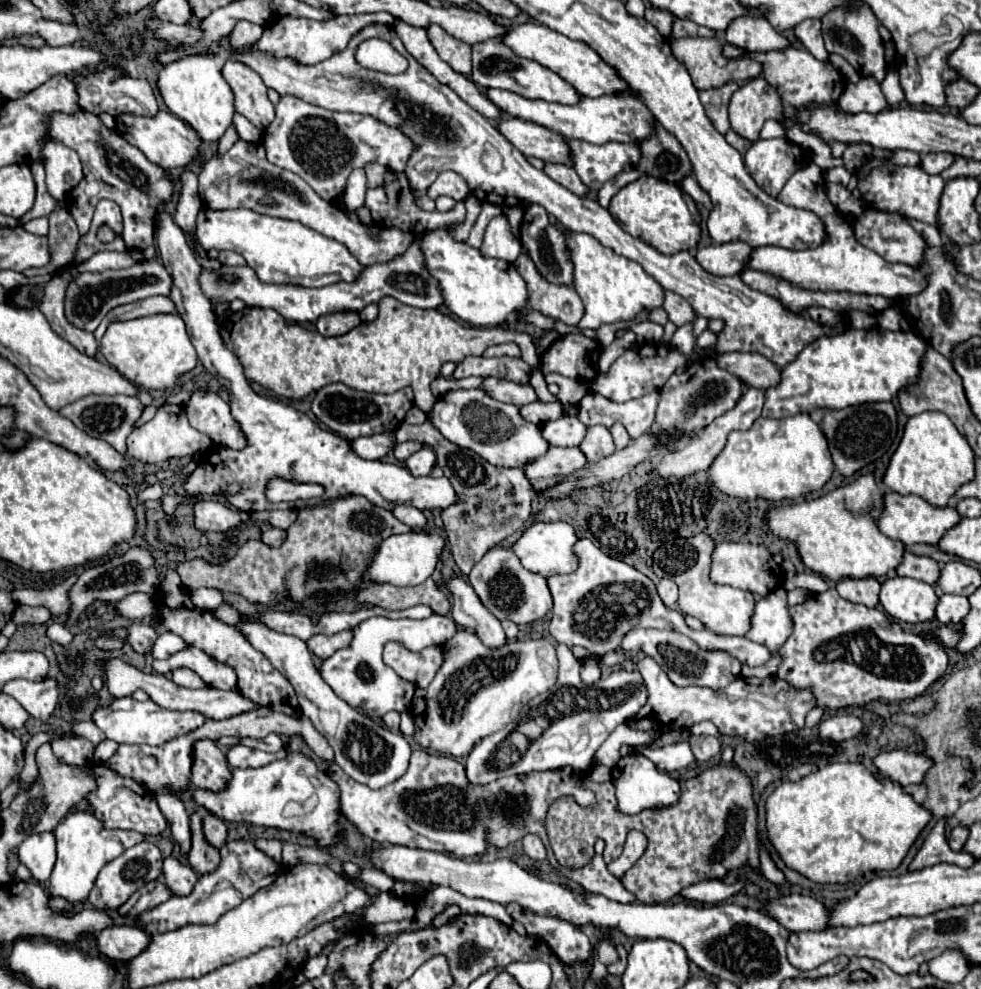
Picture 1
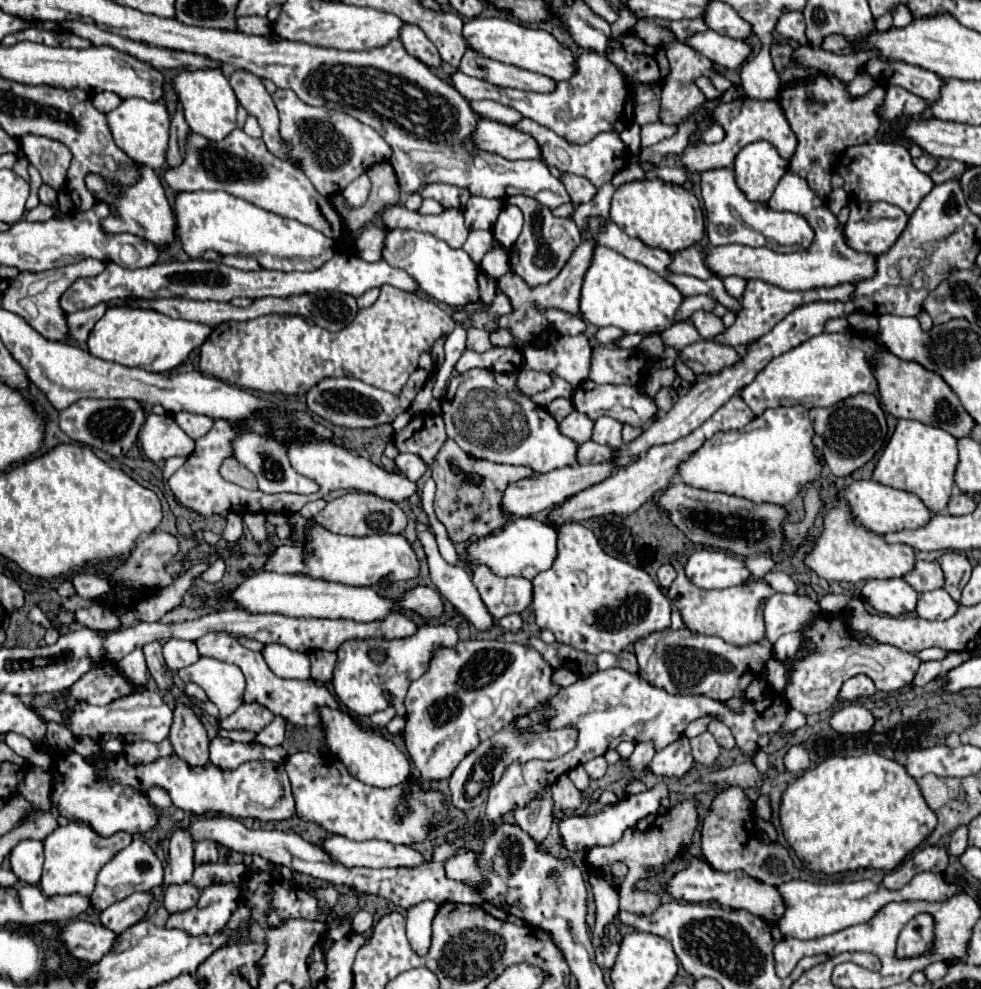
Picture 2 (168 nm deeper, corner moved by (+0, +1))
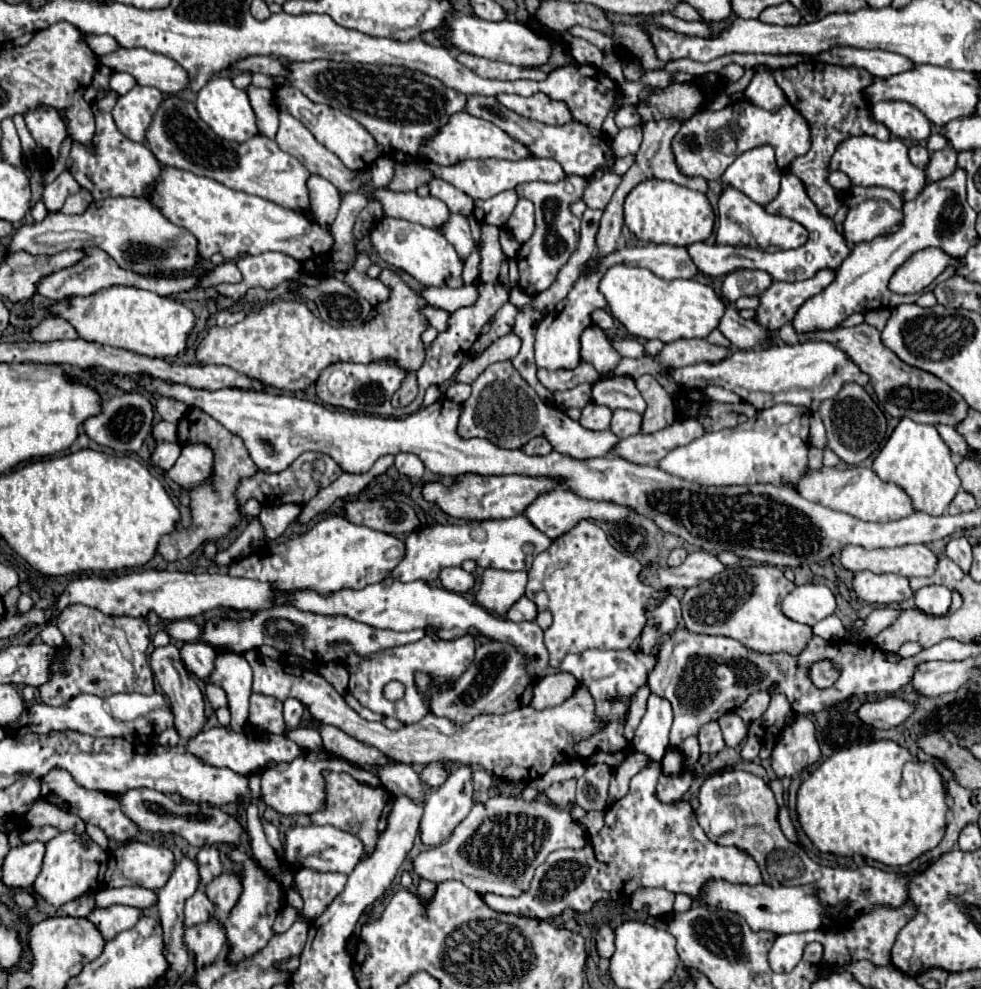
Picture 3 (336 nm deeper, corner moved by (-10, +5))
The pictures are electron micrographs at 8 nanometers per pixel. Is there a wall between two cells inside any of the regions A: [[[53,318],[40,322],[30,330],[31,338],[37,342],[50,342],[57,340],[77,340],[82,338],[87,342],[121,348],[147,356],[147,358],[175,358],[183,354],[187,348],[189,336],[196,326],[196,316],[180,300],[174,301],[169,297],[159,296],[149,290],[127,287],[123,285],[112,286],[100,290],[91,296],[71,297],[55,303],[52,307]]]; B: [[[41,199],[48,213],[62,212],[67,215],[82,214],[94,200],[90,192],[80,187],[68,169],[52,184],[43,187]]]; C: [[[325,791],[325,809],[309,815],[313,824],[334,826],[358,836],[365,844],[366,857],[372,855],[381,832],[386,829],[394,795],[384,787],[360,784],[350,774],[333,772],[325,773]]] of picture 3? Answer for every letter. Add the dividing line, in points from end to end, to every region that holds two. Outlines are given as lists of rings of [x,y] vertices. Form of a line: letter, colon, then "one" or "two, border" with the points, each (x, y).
A: two, border (54, 314), (65, 318), (80, 337)
B: two, border (81, 189), (73, 193), (61, 205), (59, 211)
C: one

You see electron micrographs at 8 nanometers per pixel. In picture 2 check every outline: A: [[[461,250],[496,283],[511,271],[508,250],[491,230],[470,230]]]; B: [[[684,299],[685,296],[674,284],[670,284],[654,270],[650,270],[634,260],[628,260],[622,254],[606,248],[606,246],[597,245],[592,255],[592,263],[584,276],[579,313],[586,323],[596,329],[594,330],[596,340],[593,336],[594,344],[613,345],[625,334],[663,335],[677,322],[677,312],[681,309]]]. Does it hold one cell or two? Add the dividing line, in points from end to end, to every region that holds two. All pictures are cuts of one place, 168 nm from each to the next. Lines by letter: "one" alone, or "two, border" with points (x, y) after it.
A: two, border (507, 251), (501, 246), (495, 247), (481, 259), (480, 267)
B: two, border (596, 329), (614, 325), (624, 334)

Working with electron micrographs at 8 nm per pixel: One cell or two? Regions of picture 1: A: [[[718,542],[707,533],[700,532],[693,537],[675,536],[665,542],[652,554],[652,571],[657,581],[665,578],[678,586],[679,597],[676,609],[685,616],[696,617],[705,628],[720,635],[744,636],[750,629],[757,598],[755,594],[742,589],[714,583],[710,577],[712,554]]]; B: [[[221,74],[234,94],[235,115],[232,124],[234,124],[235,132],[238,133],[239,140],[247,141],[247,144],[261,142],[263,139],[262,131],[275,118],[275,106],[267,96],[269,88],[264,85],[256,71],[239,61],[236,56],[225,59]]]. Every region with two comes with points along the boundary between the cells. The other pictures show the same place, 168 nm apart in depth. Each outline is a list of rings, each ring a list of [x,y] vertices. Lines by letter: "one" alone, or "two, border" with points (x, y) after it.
A: one
B: two, border (235, 112), (242, 114), (262, 130)

